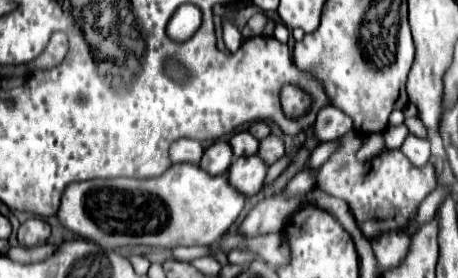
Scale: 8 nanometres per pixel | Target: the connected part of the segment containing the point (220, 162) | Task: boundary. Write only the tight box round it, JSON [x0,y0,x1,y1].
[200,141,234,175]

